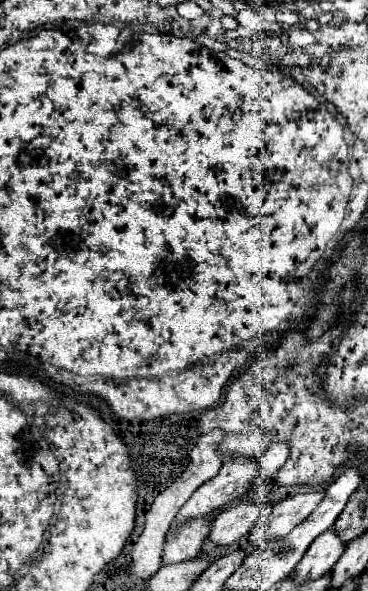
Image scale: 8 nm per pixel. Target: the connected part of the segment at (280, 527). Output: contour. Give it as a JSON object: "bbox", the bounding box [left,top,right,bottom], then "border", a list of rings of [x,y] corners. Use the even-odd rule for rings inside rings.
{"bbox":[249,489,325,545],"border":[[[317,489],[317,491],[287,497],[275,503],[271,515],[261,517],[255,523],[255,527],[251,529],[249,541],[253,545],[263,545],[275,537],[287,535],[291,529],[295,529],[301,521],[305,521],[311,515],[311,511],[321,503],[323,497],[325,497],[325,491]]]}

